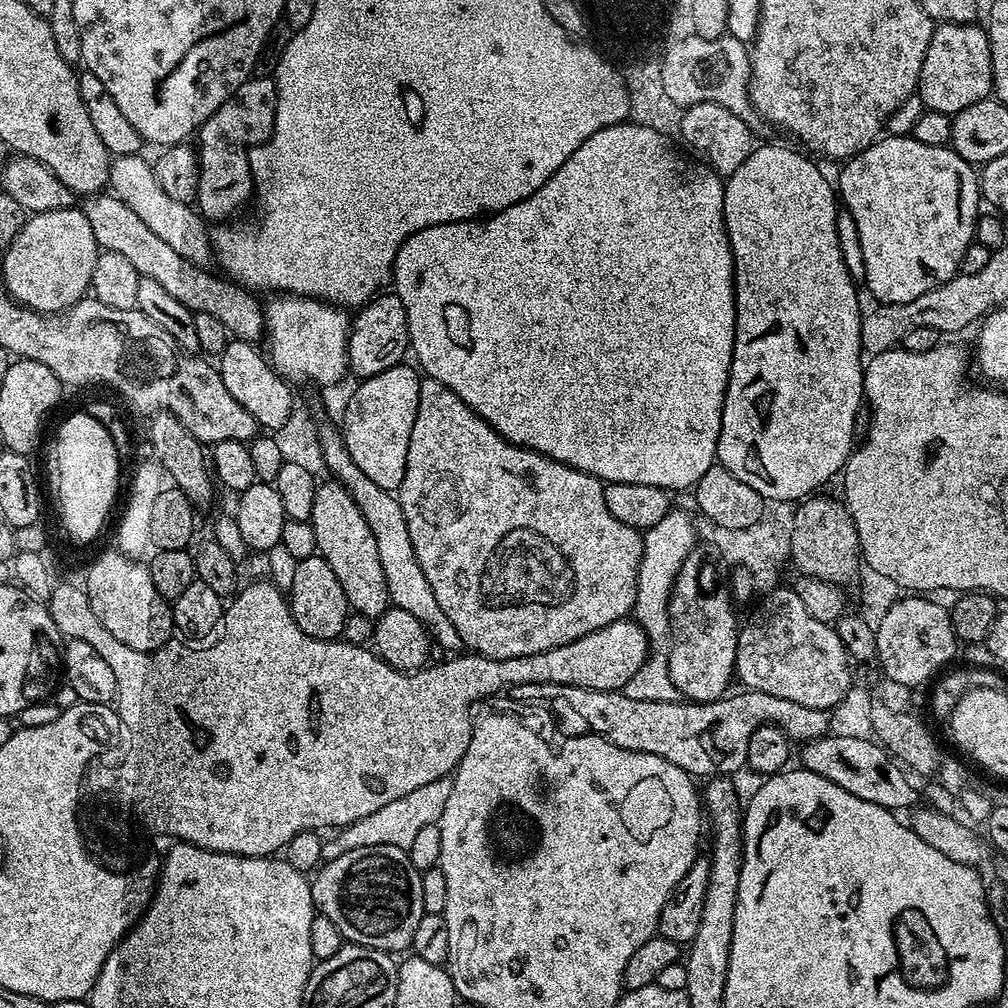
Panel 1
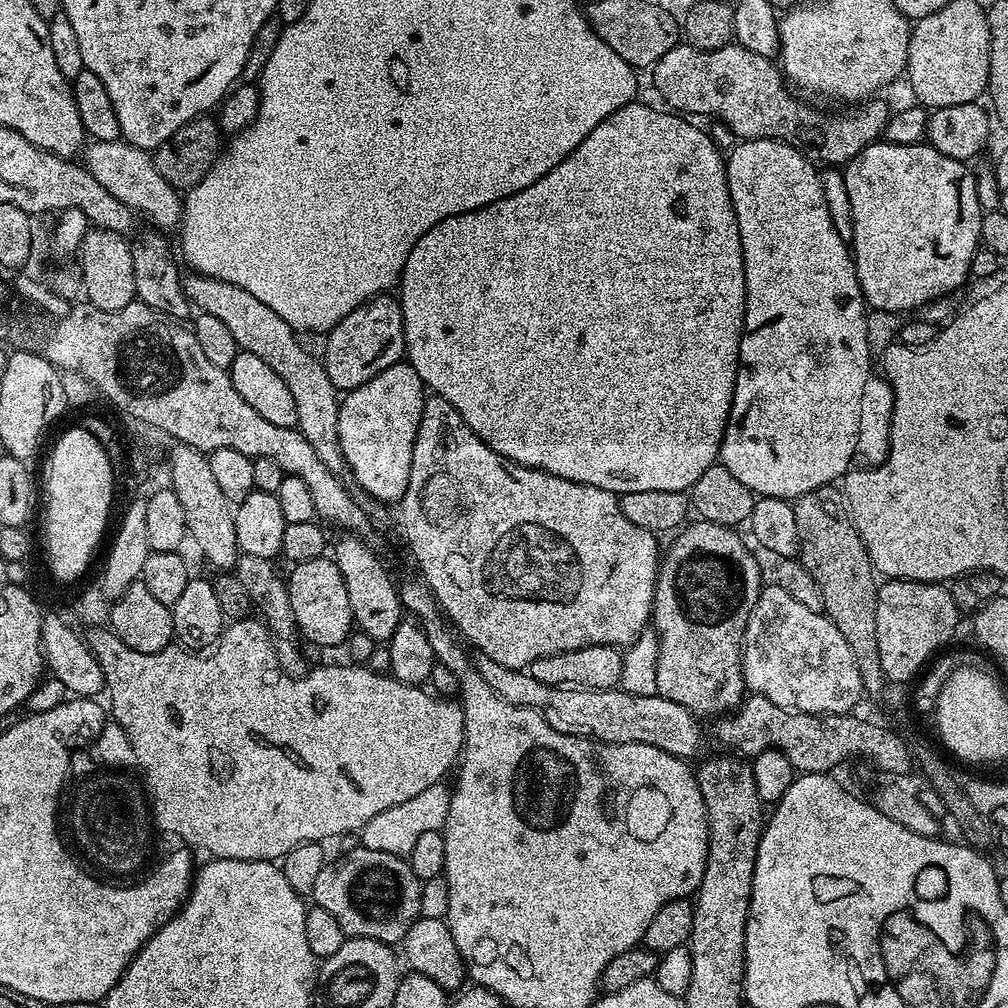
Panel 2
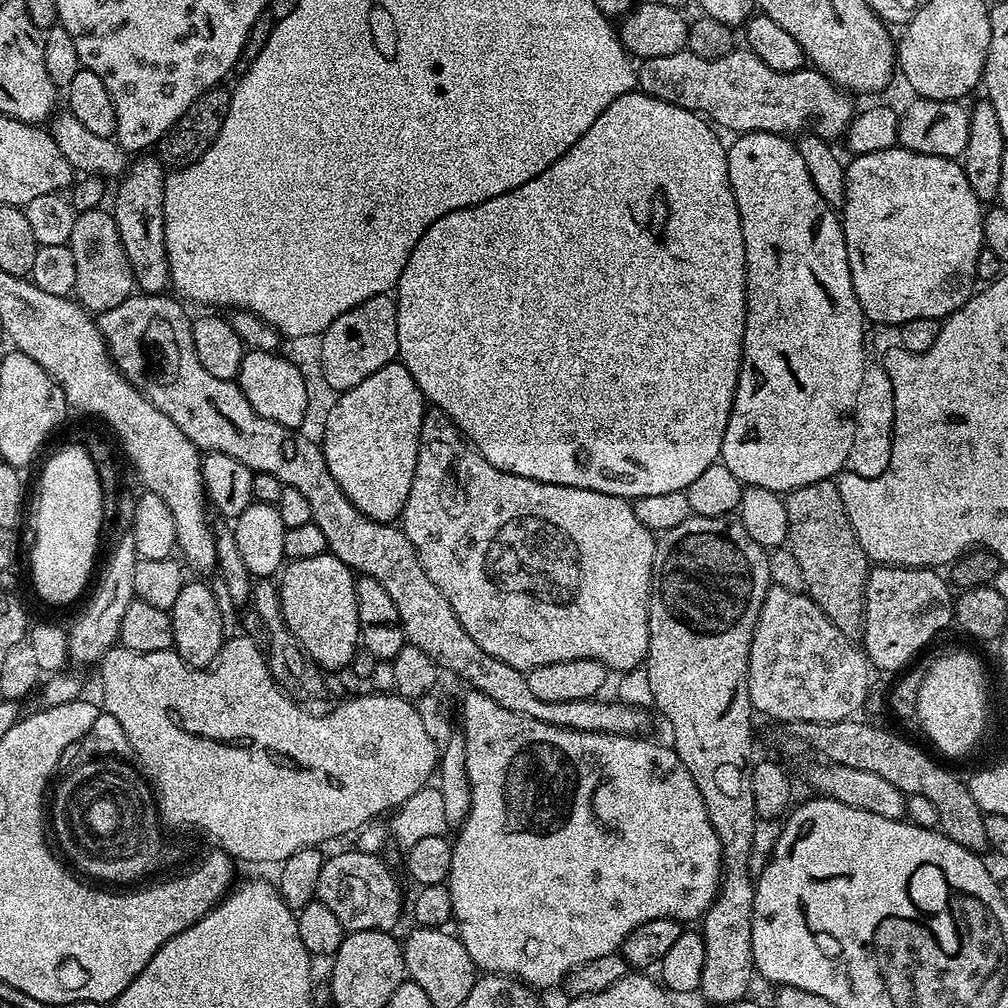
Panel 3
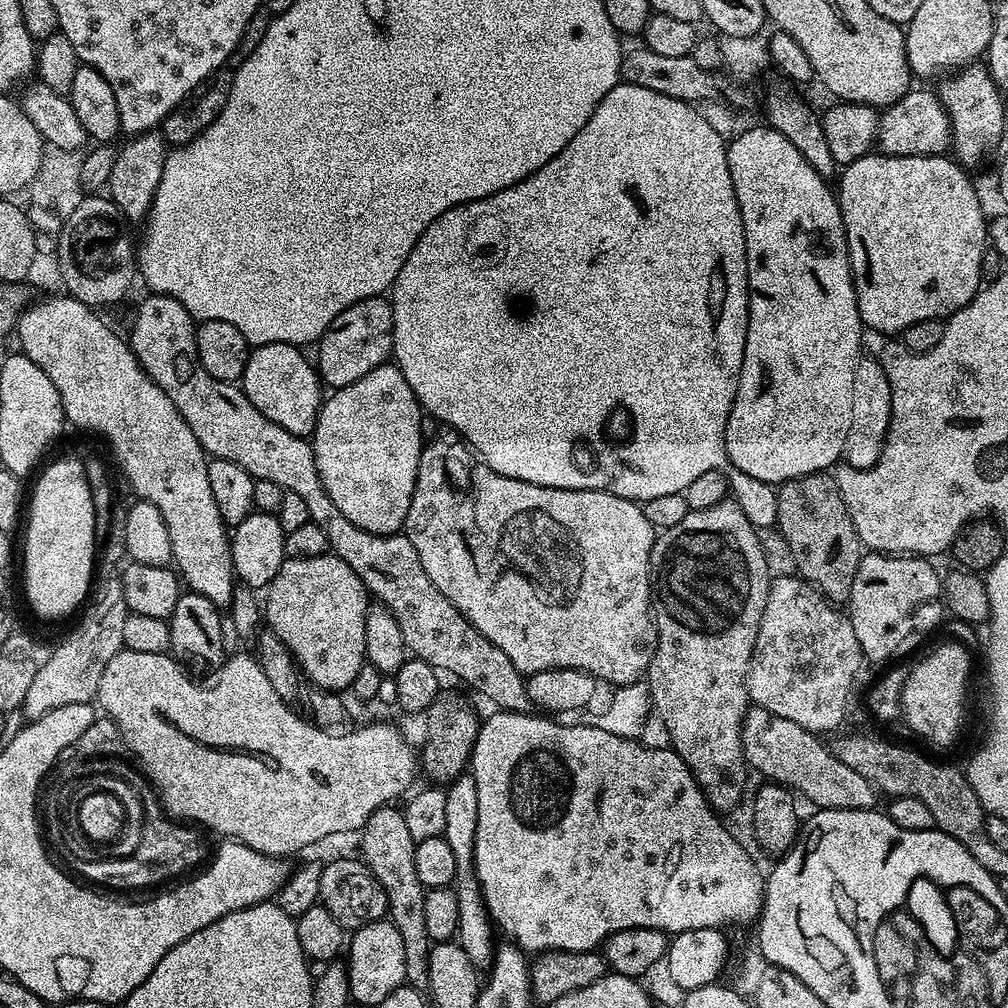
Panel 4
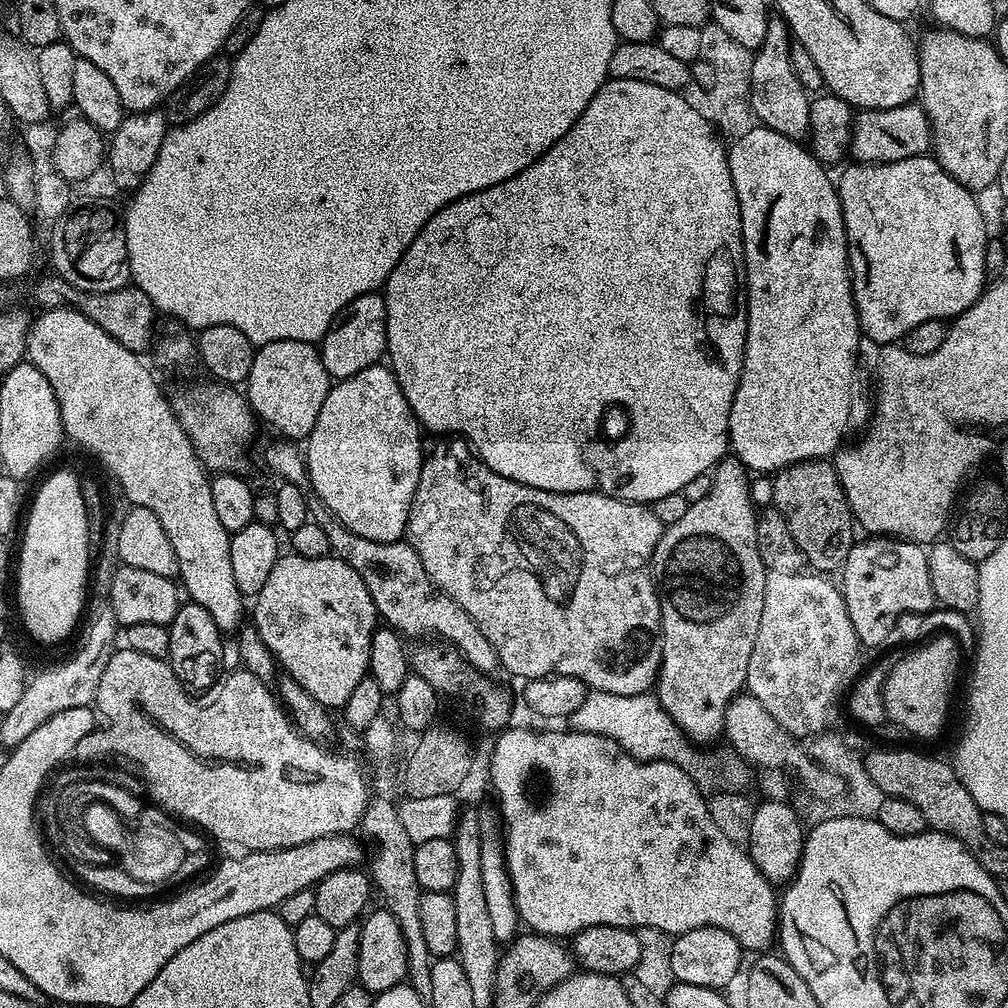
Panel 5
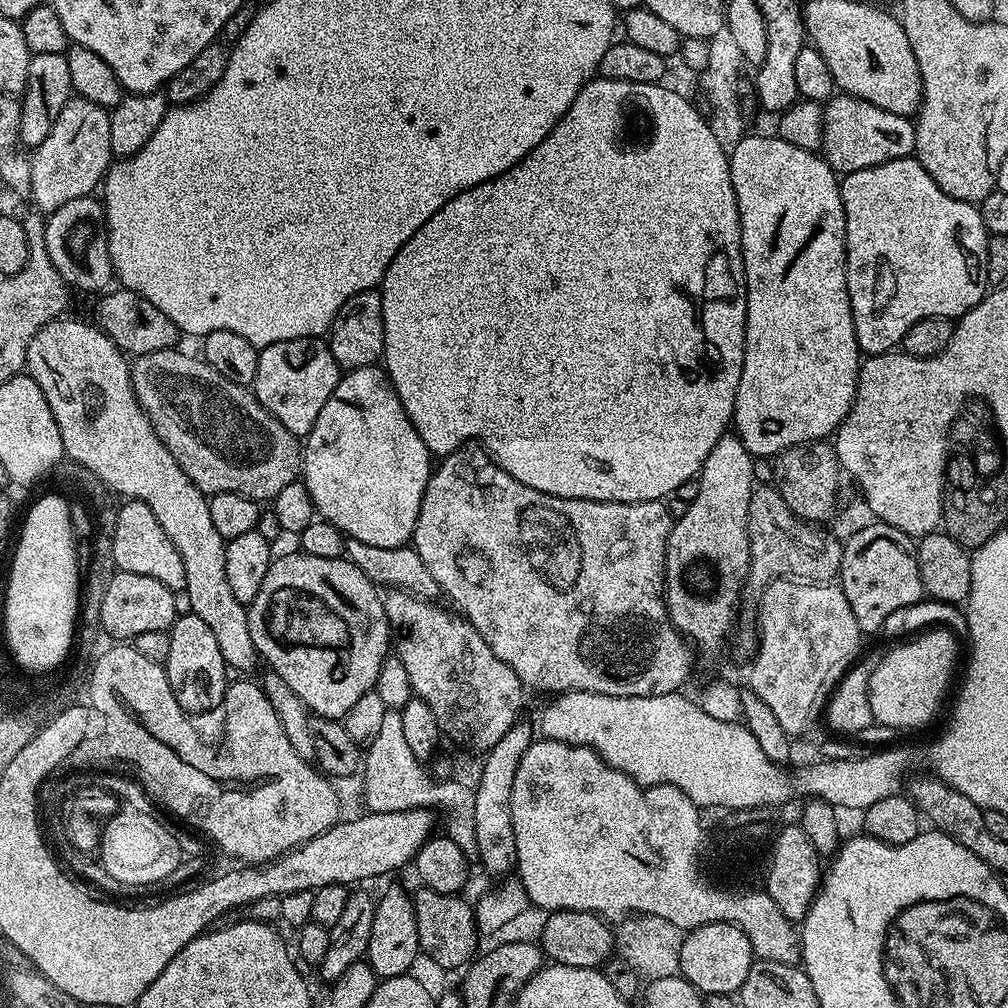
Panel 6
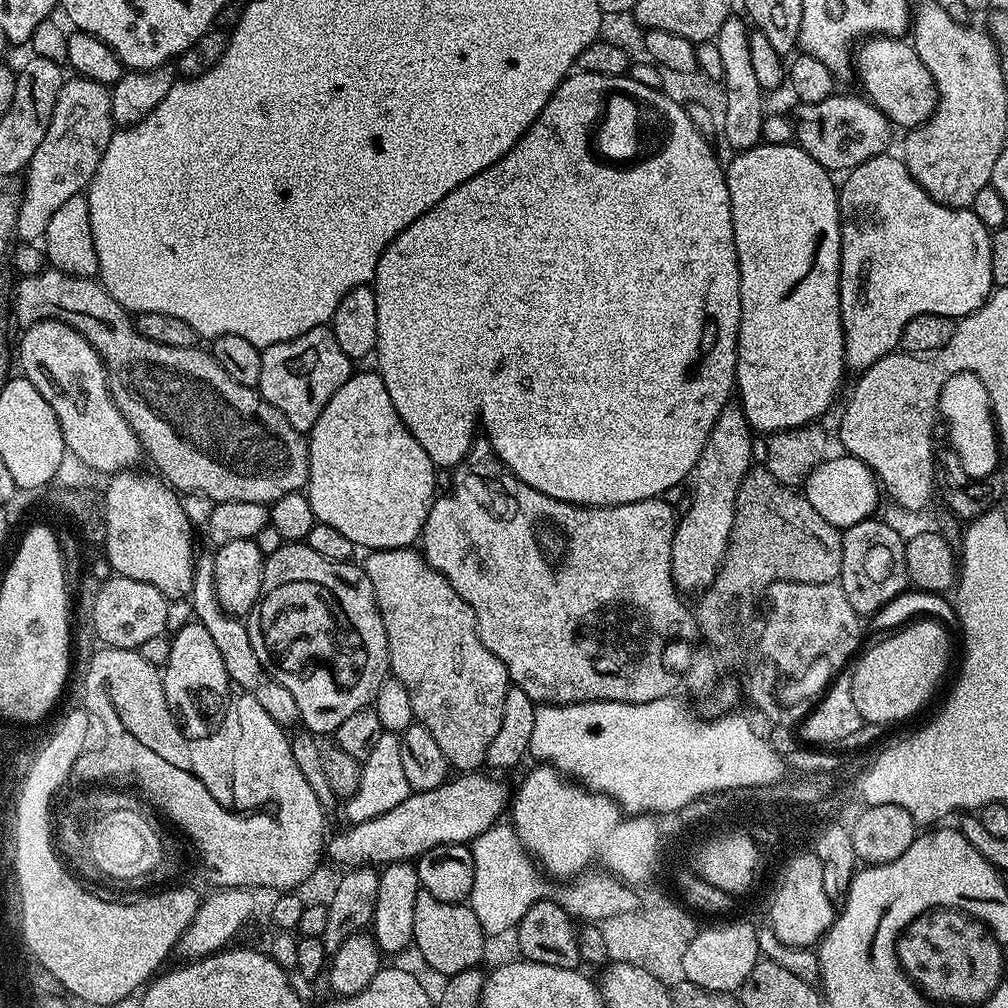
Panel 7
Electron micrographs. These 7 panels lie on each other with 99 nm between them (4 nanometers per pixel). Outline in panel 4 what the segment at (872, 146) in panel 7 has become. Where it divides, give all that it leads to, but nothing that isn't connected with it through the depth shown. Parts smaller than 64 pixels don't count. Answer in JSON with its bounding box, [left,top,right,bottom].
[878,90,952,156]

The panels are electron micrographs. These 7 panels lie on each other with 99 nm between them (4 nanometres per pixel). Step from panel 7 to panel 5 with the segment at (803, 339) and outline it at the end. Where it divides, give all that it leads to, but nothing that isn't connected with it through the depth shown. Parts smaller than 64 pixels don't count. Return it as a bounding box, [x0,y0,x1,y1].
[727,126,860,474]

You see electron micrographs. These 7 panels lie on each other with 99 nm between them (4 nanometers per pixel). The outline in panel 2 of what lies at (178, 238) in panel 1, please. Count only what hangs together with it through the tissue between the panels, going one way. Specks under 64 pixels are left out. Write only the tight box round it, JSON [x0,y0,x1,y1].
[82,138,182,230]

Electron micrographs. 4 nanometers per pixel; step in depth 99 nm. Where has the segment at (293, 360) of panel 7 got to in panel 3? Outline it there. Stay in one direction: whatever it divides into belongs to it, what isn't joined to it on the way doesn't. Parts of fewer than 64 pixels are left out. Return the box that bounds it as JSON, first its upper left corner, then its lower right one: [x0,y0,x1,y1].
[238,351,308,429]

